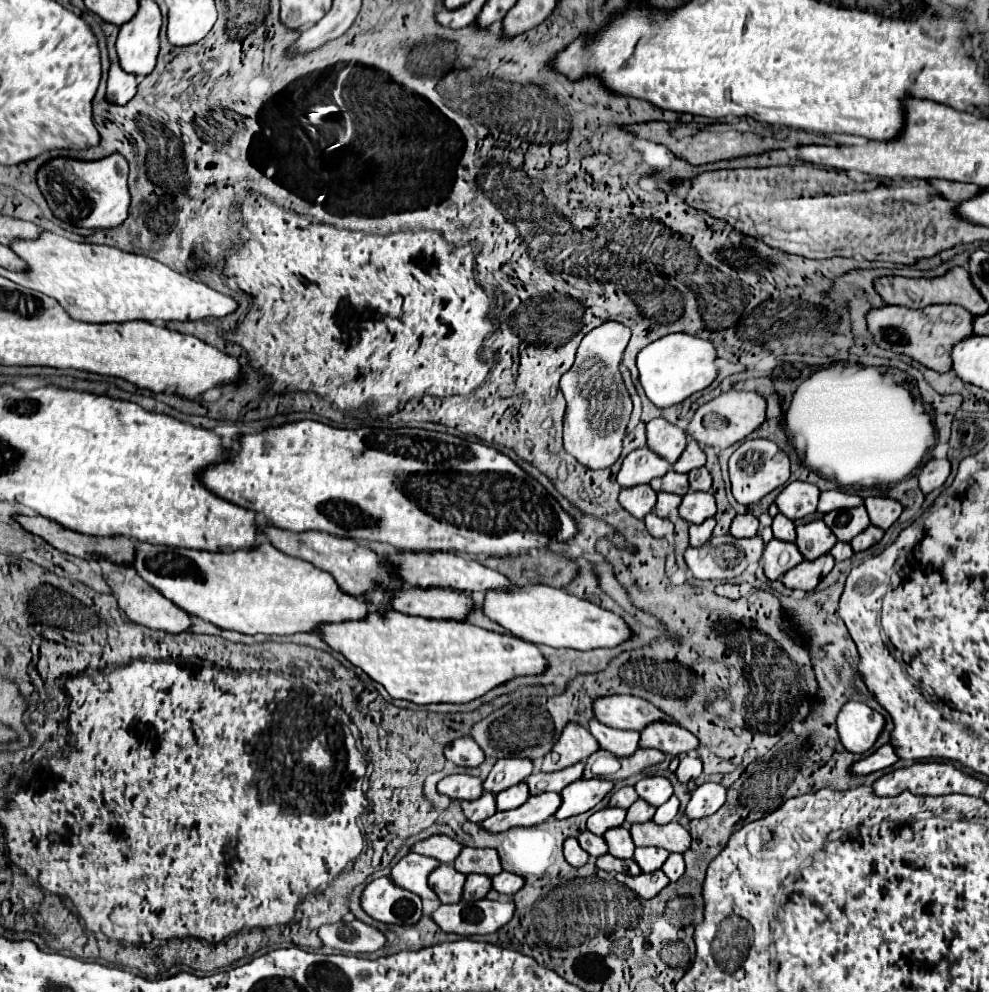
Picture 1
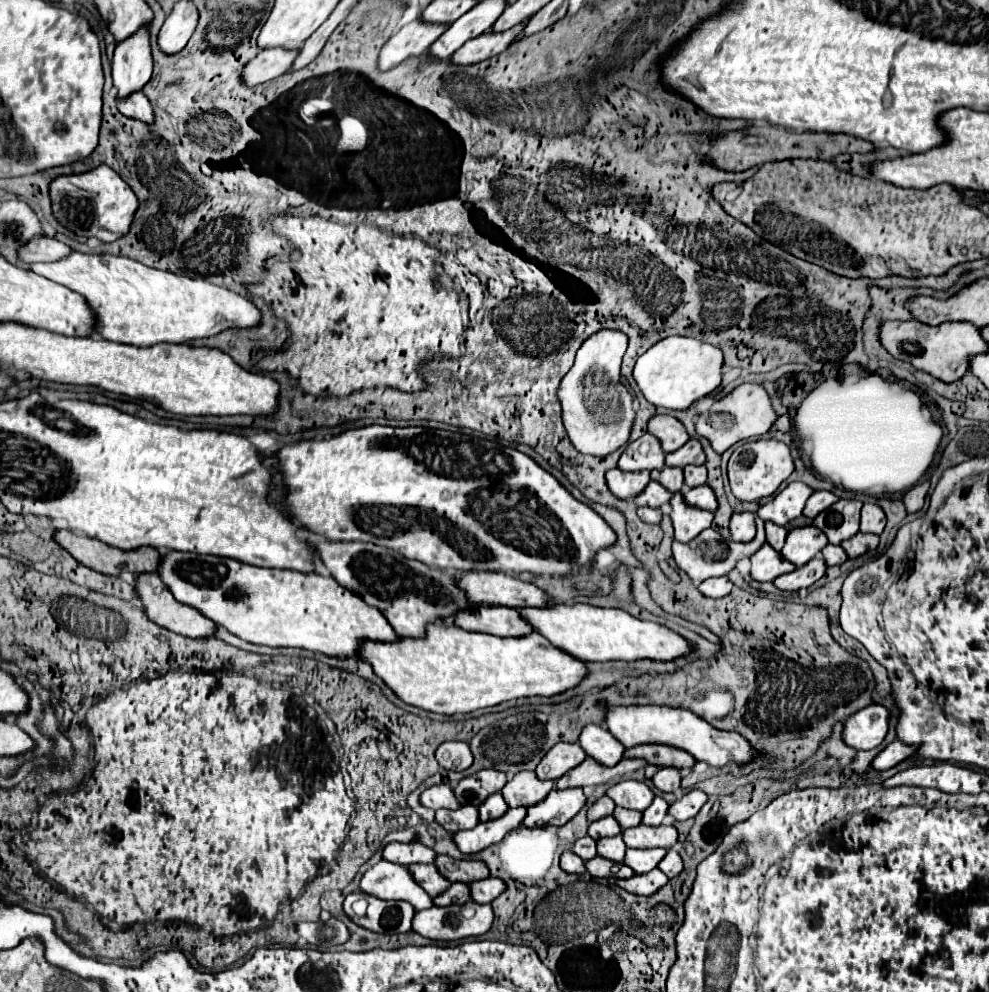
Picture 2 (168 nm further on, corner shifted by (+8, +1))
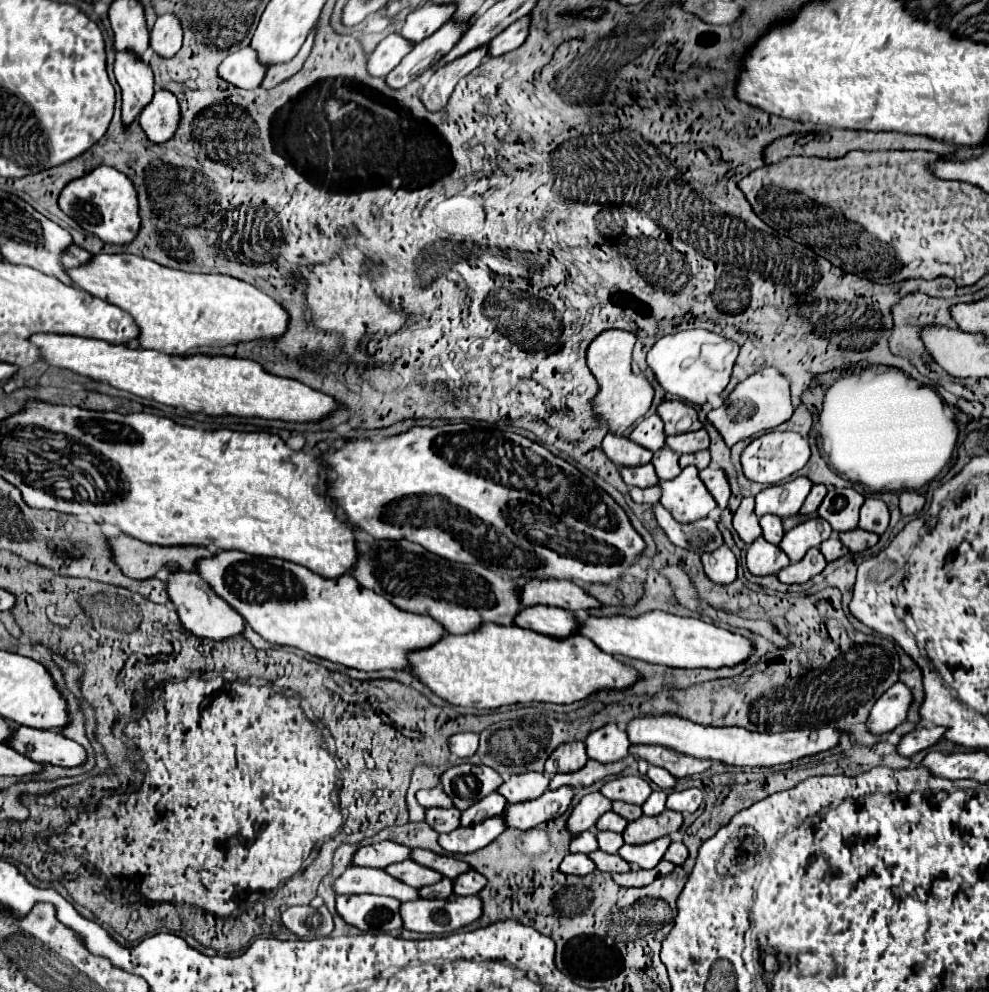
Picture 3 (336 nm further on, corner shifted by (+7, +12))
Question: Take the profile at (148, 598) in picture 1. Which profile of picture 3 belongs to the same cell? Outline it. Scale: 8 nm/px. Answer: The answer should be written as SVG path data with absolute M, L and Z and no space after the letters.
M185 571L171 573L169 581L167 581L167 589L169 589L169 597L171 597L173 605L177 607L183 627L187 631L195 633L197 637L225 641L225 639L237 637L245 631L245 619L225 599L221 599L199 573L185 573Z

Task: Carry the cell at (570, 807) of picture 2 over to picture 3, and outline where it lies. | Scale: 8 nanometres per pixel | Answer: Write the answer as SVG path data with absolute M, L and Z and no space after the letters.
M561 787L557 791L547 791L541 797L517 805L509 805L503 811L503 821L505 827L513 829L531 829L543 821L555 819L563 815L571 803L573 789L571 787Z

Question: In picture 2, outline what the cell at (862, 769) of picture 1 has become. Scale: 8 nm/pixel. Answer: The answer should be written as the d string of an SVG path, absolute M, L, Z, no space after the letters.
M894 740L890 746L886 746L874 760L872 760L872 768L874 770L888 770L892 766L896 766L898 762L902 762L904 758L908 758L910 754L916 752L916 746L908 746L904 742Z

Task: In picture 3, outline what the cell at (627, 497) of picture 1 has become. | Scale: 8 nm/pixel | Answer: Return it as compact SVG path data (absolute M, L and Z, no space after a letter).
M607 433L603 439L603 451L615 465L645 465L651 461L651 451L637 445L629 437Z

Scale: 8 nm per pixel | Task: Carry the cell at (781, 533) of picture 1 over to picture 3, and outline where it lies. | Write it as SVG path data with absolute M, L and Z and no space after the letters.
M763 515L761 529L763 529L763 537L773 545L779 545L779 541L783 539L783 525L781 519L775 515Z

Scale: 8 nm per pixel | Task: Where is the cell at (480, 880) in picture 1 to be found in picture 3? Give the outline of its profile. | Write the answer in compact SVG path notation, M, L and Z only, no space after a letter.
M441 879L435 885L419 889L419 897L421 899L445 899L451 893L453 893L453 881L449 881L449 879Z

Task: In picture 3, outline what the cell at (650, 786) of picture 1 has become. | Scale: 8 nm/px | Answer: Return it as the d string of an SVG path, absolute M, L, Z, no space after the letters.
M617 777L601 787L601 793L611 801L627 801L643 805L651 795L651 787L643 777Z

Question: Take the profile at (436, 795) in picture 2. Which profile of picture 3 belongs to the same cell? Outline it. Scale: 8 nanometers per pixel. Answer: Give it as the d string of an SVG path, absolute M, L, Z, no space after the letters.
M439 787L435 789L421 789L417 793L417 801L421 807L429 809L429 807L443 807L443 809L449 809L453 803L449 801L449 797L445 797L445 793L441 793Z

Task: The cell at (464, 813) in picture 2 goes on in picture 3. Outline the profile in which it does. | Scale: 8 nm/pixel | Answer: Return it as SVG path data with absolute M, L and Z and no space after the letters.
M427 809L425 811L425 821L437 831L437 833L451 833L453 829L459 827L459 809Z

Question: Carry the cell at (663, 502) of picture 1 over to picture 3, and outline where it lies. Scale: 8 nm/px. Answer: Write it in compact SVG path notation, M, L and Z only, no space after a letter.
M639 465L639 467L621 467L621 477L629 487L649 487L649 485L657 485L659 479L653 473L653 465Z

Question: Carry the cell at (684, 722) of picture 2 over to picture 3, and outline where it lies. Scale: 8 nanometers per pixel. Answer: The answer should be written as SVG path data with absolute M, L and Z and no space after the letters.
M639 717L627 727L633 745L663 745L685 755L699 759L721 761L725 765L749 765L749 767L773 767L797 761L801 757L817 755L833 749L841 743L845 731L823 727L823 729L797 729L783 733L753 733L743 727L703 727L679 717Z

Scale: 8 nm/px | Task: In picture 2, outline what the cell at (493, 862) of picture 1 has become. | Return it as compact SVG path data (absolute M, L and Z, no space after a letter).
M438 856L434 864L440 870L440 874L450 882L472 884L480 878L490 876L490 870L482 860L454 860L450 856Z

